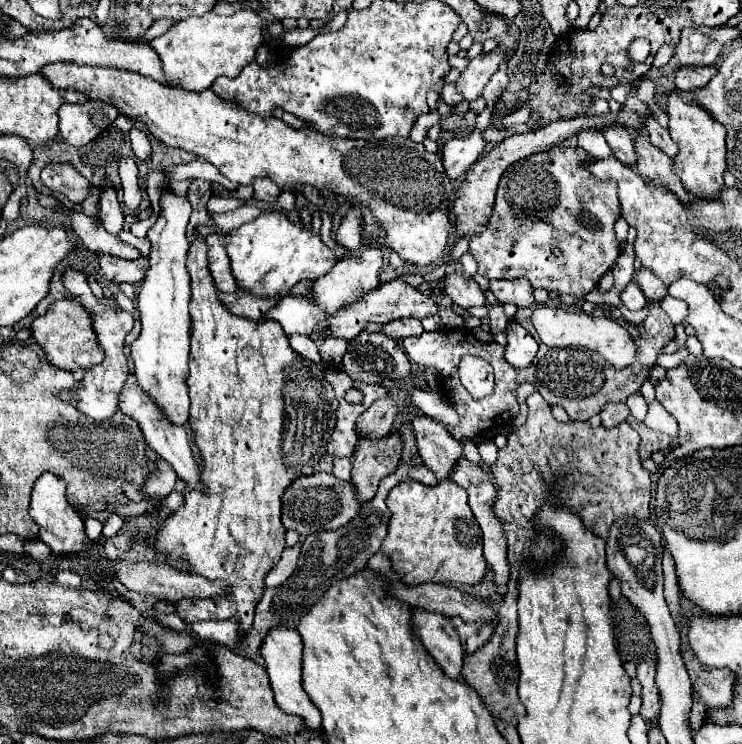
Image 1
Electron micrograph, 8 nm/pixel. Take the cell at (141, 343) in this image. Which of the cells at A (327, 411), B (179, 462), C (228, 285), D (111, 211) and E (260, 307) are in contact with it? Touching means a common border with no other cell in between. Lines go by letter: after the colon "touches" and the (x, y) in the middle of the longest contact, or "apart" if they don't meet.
A: touches (186, 380)
B: touches (156, 404)
C: apart
D: apart
E: apart

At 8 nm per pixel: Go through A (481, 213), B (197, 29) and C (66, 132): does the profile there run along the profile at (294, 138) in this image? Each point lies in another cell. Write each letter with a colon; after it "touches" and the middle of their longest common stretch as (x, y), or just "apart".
A: touches (453, 197)
B: touches (186, 88)
C: touches (106, 103)

